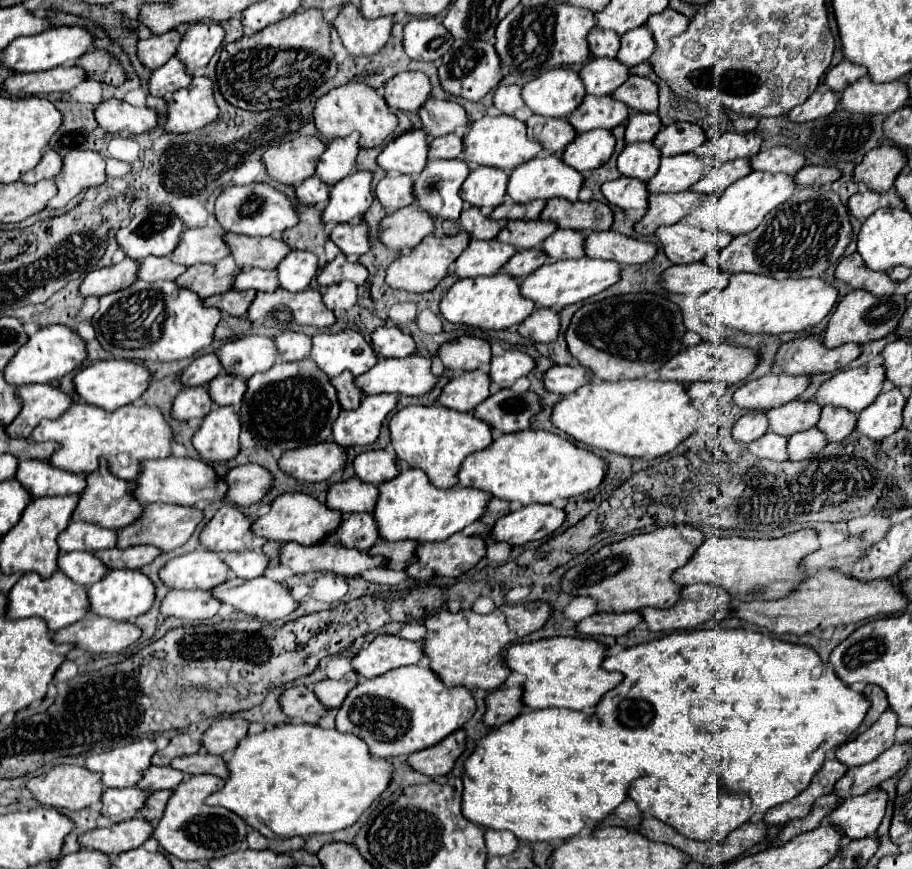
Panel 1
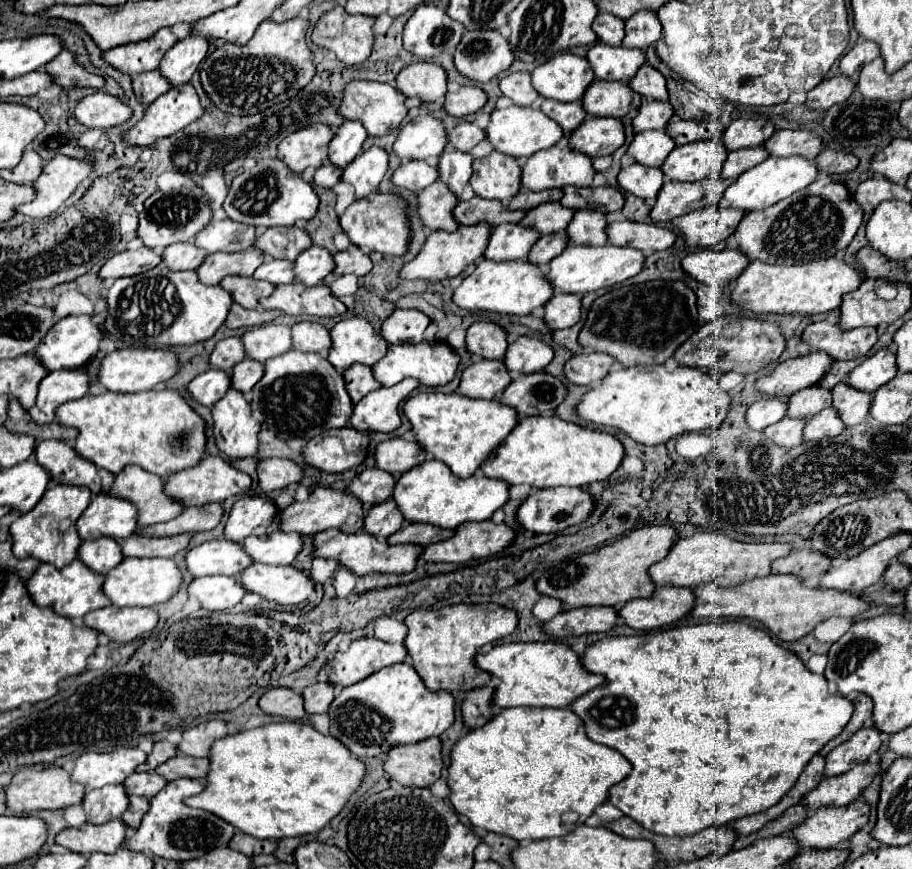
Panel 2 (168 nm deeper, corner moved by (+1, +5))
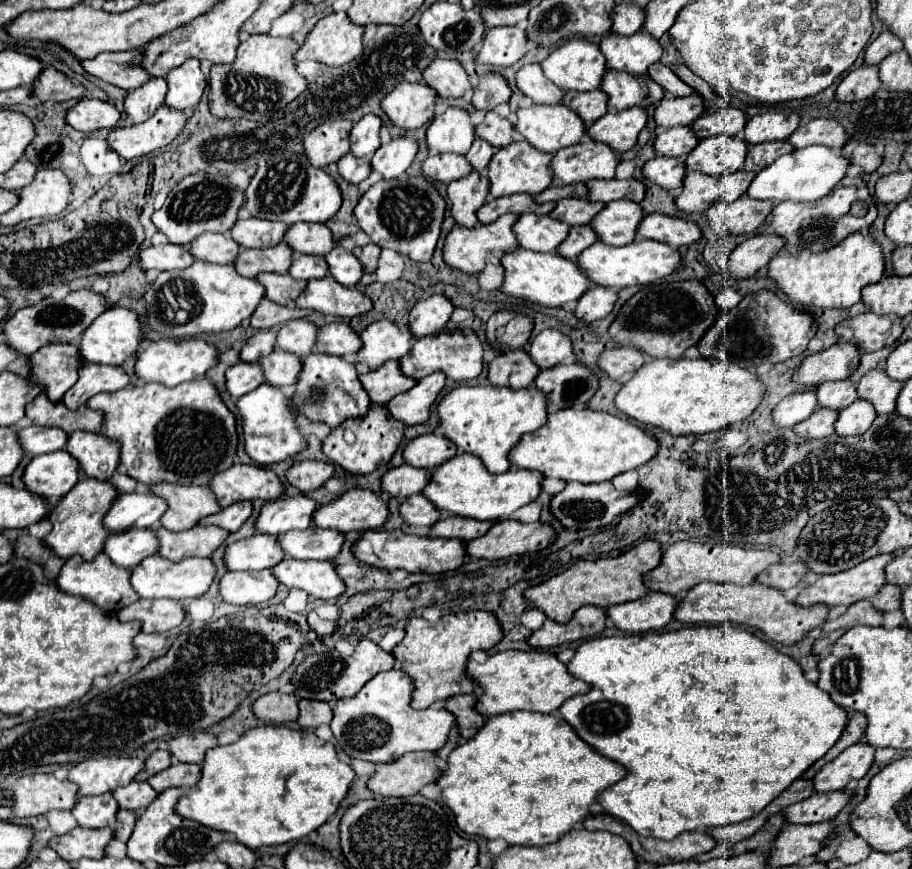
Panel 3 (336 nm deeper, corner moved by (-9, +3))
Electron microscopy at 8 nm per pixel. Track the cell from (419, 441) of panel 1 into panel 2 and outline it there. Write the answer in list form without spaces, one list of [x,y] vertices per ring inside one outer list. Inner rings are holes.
[[[419,393],[405,401],[403,413],[417,433],[417,441],[423,449],[435,459],[447,463],[457,477],[471,477],[481,463],[491,455],[491,451],[513,431],[519,421],[519,415],[513,407],[489,401],[489,399],[471,399],[461,393]]]

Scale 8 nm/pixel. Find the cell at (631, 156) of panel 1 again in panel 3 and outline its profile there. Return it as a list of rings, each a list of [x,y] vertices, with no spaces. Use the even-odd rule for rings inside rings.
[[[673,127],[661,131],[655,141],[653,149],[665,157],[685,157],[697,145],[697,137],[693,135],[691,127]]]

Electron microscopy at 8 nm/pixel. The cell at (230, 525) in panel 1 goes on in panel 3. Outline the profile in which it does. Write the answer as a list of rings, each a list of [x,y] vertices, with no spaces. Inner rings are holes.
[[[305,495],[269,501],[261,507],[261,513],[255,521],[255,529],[257,533],[263,533],[263,535],[281,535],[293,529],[303,531],[311,527],[313,511],[317,507],[319,503]]]

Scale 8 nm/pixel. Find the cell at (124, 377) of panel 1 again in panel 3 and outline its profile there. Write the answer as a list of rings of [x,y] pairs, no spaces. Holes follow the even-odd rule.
[[[161,339],[155,343],[149,343],[145,351],[137,353],[135,361],[135,375],[143,379],[145,383],[161,383],[167,387],[175,387],[185,381],[201,379],[207,369],[211,369],[217,363],[217,349],[203,339]]]

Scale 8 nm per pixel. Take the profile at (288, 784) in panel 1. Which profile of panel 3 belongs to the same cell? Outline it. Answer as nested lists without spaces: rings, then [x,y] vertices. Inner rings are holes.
[[[261,725],[249,729],[239,737],[239,741],[231,745],[213,747],[207,751],[201,779],[179,799],[177,813],[211,829],[235,833],[237,841],[251,849],[295,843],[329,821],[355,777],[355,771],[339,759],[335,745],[321,741],[313,731],[295,731],[283,725]]]

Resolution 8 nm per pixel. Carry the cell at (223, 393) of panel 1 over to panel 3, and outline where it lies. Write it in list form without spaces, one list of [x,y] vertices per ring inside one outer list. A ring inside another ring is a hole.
[[[275,349],[271,355],[263,357],[263,361],[259,361],[265,381],[273,387],[285,387],[285,385],[293,385],[297,381],[297,375],[301,371],[301,359]]]

